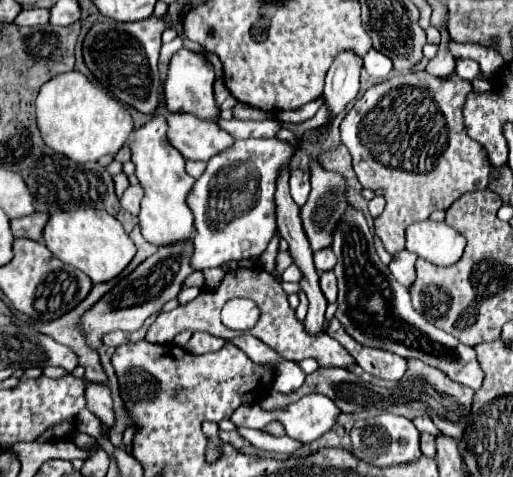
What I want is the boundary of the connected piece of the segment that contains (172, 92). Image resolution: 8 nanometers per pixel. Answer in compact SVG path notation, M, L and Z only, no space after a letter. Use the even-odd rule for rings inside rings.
M189 49L177 51L169 63L169 73L165 79L163 97L165 97L167 111L169 113L191 113L205 121L217 121L219 107L215 105L215 97L213 97L213 83L215 83L213 65L205 59L205 55L189 51Z

